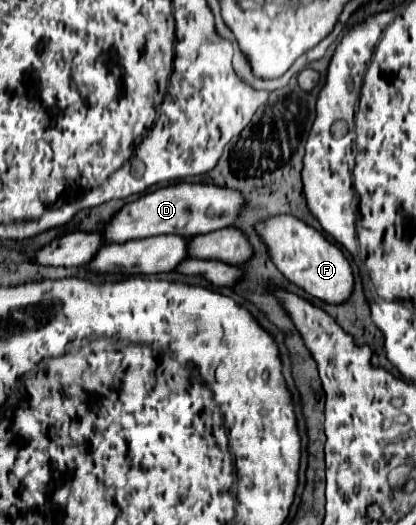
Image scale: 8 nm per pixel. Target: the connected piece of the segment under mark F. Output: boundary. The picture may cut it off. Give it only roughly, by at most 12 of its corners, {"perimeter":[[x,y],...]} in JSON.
{"perimeter":[[278,215],[256,229],[288,281],[330,305],[352,297],[348,259]]}

